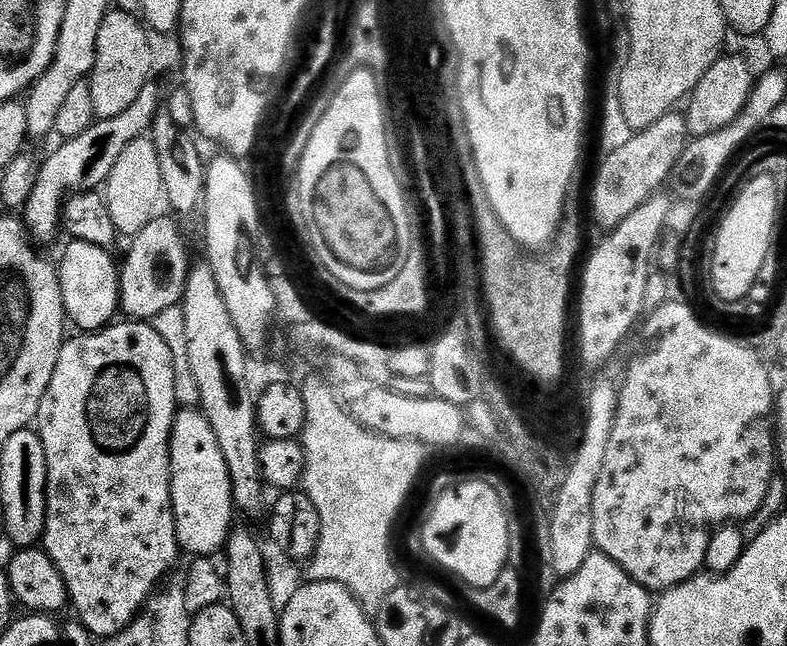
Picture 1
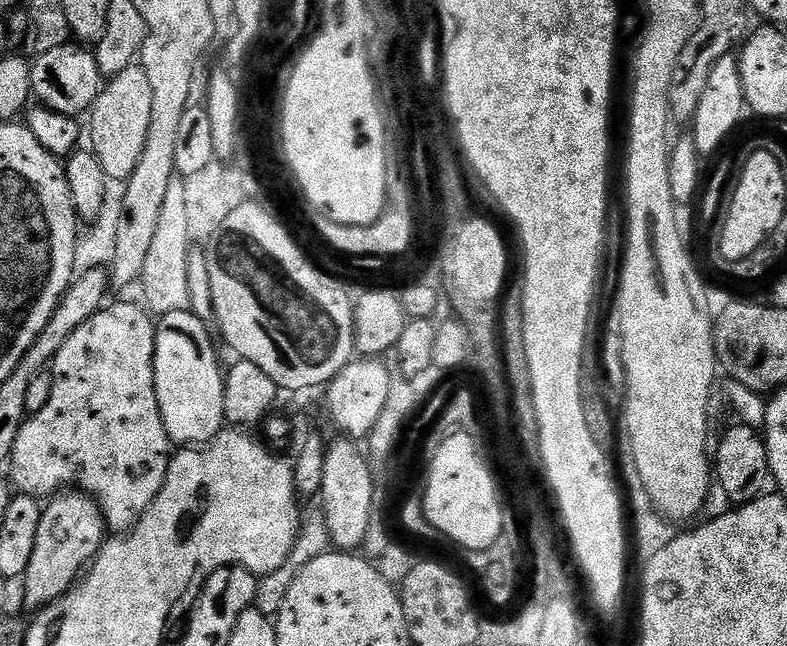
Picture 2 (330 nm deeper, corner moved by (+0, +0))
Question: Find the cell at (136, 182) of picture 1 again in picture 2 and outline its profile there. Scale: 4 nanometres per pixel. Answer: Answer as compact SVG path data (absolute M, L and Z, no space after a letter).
M143 66L122 70L101 87L90 109L90 151L98 158L109 181L126 182L134 174L138 158L142 158L142 150L146 150L146 134L150 134L150 110L153 106L154 94L150 90L150 78L146 78Z

